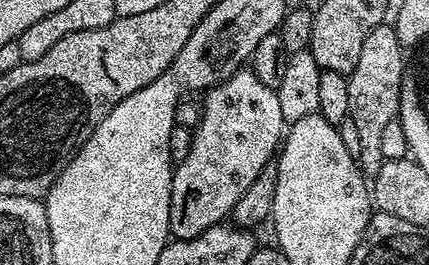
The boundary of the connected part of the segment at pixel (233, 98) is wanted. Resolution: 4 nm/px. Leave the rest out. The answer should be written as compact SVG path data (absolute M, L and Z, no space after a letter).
M251 68L236 69L203 97L204 110L200 122L194 125L190 155L175 166L172 174L168 231L177 241L194 239L202 231L227 222L250 183L277 156L286 133L277 90L262 83Z

